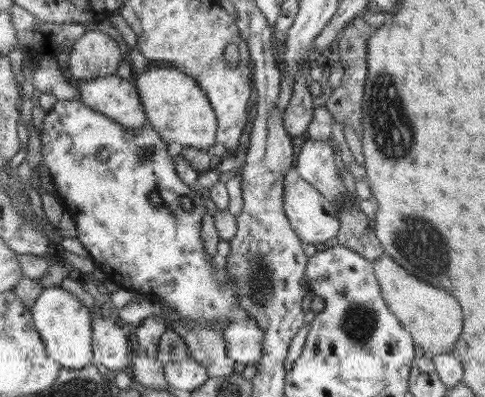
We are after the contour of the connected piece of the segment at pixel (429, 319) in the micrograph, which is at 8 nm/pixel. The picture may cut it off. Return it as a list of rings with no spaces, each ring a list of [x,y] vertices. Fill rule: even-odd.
[[[382,254],[372,262],[373,277],[377,280],[381,299],[403,329],[409,333],[412,342],[419,345],[425,356],[432,357],[440,353],[451,353],[459,333],[461,333],[461,311],[457,301],[441,289],[435,289],[393,262]]]

